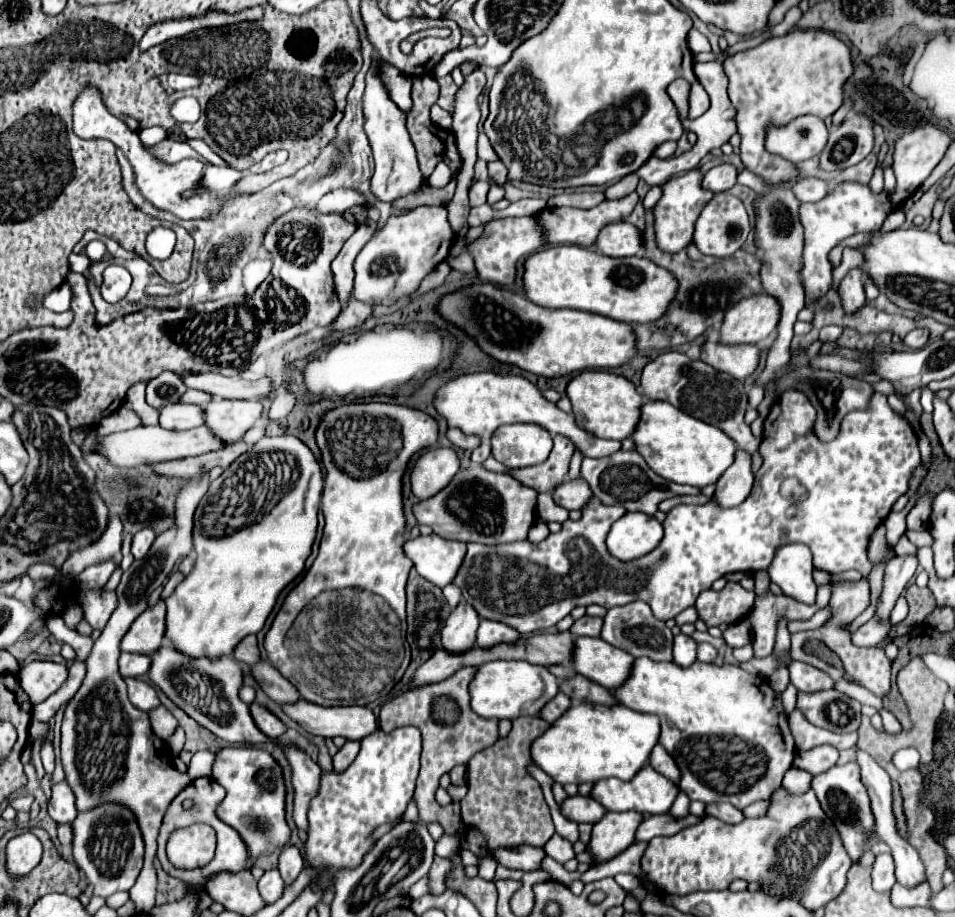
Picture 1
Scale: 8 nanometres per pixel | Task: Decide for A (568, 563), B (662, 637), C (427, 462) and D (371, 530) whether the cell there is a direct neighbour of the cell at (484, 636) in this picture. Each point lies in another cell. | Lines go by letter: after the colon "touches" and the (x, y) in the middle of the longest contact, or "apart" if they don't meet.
A: touches (503, 623)
B: apart
C: apart
D: apart

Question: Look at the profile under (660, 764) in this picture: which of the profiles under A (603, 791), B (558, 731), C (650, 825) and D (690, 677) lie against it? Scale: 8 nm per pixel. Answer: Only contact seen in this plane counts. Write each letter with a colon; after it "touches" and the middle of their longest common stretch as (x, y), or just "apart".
A: touches (662, 774)
B: touches (650, 752)
C: apart
D: touches (671, 757)

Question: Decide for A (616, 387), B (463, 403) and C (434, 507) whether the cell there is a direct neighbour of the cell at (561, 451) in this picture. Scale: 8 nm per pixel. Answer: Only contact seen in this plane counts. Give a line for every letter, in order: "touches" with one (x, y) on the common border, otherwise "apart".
A: apart
B: touches (567, 437)
C: touches (522, 484)

